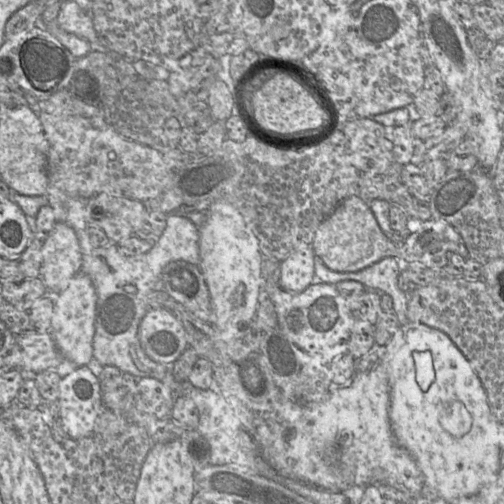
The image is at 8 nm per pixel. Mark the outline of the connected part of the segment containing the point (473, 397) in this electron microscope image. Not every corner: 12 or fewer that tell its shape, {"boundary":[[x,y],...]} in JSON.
{"boundary":[[407,323],[389,419],[451,503],[500,468],[486,391],[442,331]]}

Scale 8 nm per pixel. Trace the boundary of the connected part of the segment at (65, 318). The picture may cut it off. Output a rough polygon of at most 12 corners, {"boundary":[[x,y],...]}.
{"boundary":[[81,271],[54,302],[49,333],[78,367],[93,359],[97,294]]}

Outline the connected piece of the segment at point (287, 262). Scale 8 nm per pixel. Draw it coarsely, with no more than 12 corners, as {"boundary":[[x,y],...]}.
{"boundary":[[312,247],[279,264],[279,285],[291,293],[315,278]]}

